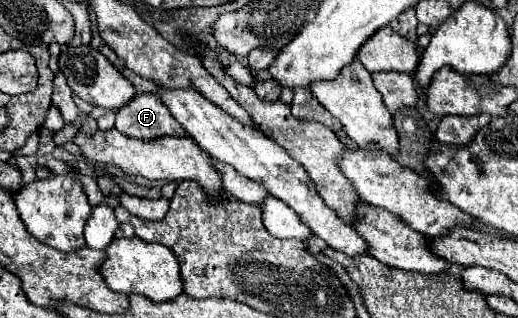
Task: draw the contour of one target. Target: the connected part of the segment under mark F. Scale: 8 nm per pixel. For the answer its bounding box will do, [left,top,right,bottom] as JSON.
[115,94,187,140]

